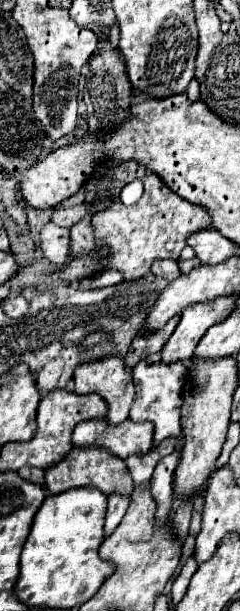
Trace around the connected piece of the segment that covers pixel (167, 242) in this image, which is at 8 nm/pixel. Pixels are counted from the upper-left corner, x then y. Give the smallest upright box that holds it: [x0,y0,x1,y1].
[57,174,211,282]

